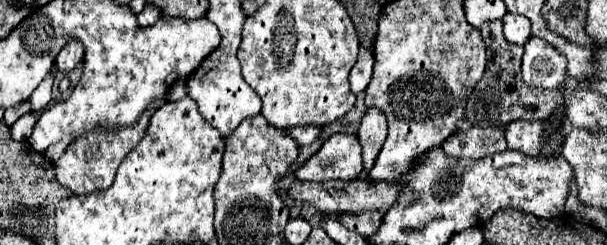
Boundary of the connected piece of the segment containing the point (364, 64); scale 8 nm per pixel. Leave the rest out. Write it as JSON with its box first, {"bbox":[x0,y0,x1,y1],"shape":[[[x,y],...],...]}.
{"bbox":[350,45,374,93],"shape":[[[360,45],[360,53],[358,53],[358,61],[350,71],[350,87],[354,93],[360,93],[366,89],[370,77],[372,77],[372,65],[374,65],[374,57],[372,51],[368,51],[364,45]]]}

